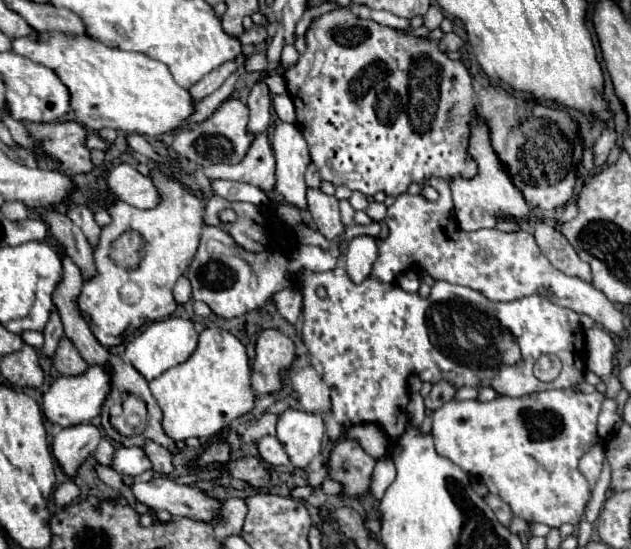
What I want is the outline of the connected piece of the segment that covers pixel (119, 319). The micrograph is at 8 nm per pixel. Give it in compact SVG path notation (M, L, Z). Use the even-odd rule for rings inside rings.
M151 170L151 180L159 192L161 202L155 208L139 210L127 206L125 202L109 204L111 224L101 228L99 244L93 248L95 276L83 282L79 294L79 310L87 314L93 336L105 348L119 346L131 330L137 330L141 324L161 320L171 316L177 310L173 298L173 286L179 276L185 274L187 264L197 252L197 244L203 230L203 204L193 196L187 186L179 180L163 174L161 170ZM135 230L145 240L145 258L137 270L125 270L109 258L109 244L121 236L121 232ZM131 284L131 286L129 286ZM137 284L137 286L133 286Z

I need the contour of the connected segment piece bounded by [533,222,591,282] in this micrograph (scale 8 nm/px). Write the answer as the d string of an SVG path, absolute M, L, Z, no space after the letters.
M535 222L533 224L533 236L541 252L549 258L549 262L559 268L561 272L569 276L579 276L587 282L591 282L591 268L585 264L575 248L569 244L569 240L551 224L547 222Z

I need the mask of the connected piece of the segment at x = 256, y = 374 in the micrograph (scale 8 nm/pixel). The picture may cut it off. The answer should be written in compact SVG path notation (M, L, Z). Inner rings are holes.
M263 330L255 344L251 388L255 394L273 394L281 390L281 370L295 360L295 344L279 330Z

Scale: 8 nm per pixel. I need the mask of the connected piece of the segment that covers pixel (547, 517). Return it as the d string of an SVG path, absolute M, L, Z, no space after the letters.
M545 390L521 398L497 396L491 402L479 400L449 400L433 412L433 436L437 438L437 454L449 458L453 464L479 476L491 494L509 504L511 512L527 522L541 522L559 528L569 522L573 526L583 518L583 510L591 498L589 484L579 472L579 458L599 442L597 414L603 404L601 392L579 394L575 390Z

